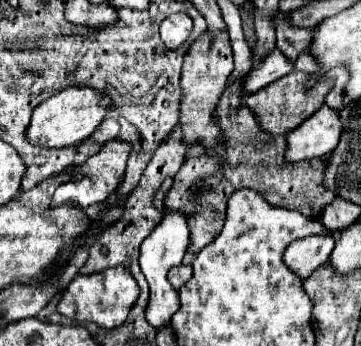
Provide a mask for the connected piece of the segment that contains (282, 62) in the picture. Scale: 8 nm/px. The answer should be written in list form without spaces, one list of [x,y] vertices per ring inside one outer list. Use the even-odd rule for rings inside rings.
[[[273,49],[257,69],[247,73],[243,87],[245,87],[247,93],[253,93],[253,91],[281,79],[281,75],[287,75],[293,69],[295,69],[295,63],[289,61],[279,49]]]

